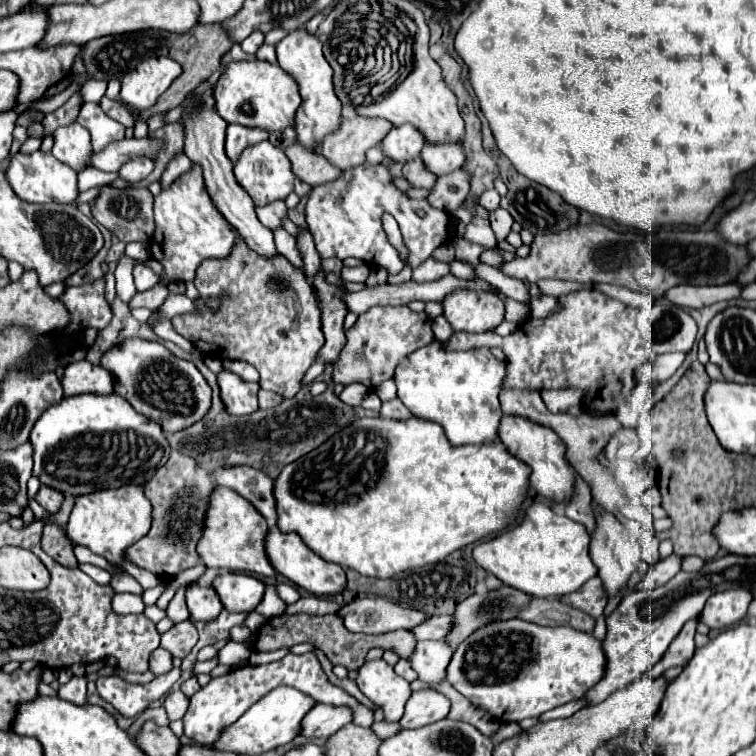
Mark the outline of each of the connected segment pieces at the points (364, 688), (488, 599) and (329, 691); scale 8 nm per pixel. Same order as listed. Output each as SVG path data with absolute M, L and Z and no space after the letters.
M384 659L364 663L356 679L360 691L384 711L386 721L400 721L404 713L404 703L410 697L410 683L394 673Z
M508 585L486 591L484 595L474 593L456 605L456 611L452 615L454 629L450 629L446 643L456 649L470 633L480 629L482 625L518 617L518 609L524 609L530 601L532 597L526 597L526 593L518 593L518 589L510 589Z
M288 653L286 657L282 657L280 661L268 663L268 665L246 665L240 669L234 669L226 675L214 677L206 687L202 687L196 695L190 697L190 707L184 715L184 735L190 737L192 741L200 743L200 745L212 745L218 739L218 733L222 727L234 723L248 707L252 707L256 701L260 701L266 693L270 693L272 689L286 685L286 687L294 687L302 693L306 693L308 697L314 697L316 703L328 703L328 705L346 705L352 709L354 713L354 723L362 725L362 727L370 727L374 717L372 711L362 705L360 701L356 701L352 695L348 695L344 689L332 685L326 677L326 673L322 671L320 661L316 659L314 653L304 653L304 655L292 655Z

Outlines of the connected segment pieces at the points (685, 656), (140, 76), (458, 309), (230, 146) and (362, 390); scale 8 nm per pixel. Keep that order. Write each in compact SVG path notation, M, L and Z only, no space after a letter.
M692 619L692 621L688 621L682 627L682 631L672 641L672 645L666 651L666 655L662 657L662 661L656 667L650 669L648 677L660 677L666 669L678 667L678 665L686 665L690 661L690 657L694 655L694 633L696 633L696 625L698 625L698 621Z
M170 57L144 59L122 79L120 97L140 111L150 109L180 75L182 65L178 65L178 61Z
M460 289L444 299L444 317L454 331L492 331L504 321L504 301L494 293Z
M228 125L226 129L226 155L230 157L232 165L234 161L238 161L238 153L242 153L242 149L266 141L268 133L264 129L250 129L244 125Z
M346 385L344 391L340 393L340 399L342 399L344 403L356 407L356 405L362 403L362 399L364 399L364 395L366 395L368 391L370 391L370 389L368 389L366 385Z

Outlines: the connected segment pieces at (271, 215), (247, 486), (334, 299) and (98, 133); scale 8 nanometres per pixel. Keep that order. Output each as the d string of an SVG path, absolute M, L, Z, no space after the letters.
M274 201L274 205L262 205L262 209L258 209L258 205L256 205L254 211L258 213L258 221L262 221L262 225L266 225L270 229L280 227L280 219L286 217L284 201Z
M234 465L234 469L218 469L214 473L214 481L220 487L228 487L242 497L246 497L268 521L270 527L276 523L276 503L274 503L274 479L266 477L266 473L250 467L250 465Z
M322 259L320 271L314 275L314 281L312 281L322 309L322 333L326 337L322 349L318 351L318 359L322 359L326 365L334 365L334 361L338 361L338 353L342 351L342 345L346 345L344 327L342 327L344 317L348 313L344 303L346 289L326 281L328 273L340 275L340 271L342 271L342 261Z
M84 103L80 109L76 122L84 125L92 135L94 151L104 149L112 141L124 139L126 127L114 119L110 119L97 103Z

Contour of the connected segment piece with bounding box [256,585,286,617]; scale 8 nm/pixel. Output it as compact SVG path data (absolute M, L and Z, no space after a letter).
M268 585L266 587L266 593L264 593L264 599L256 607L256 611L258 613L264 613L266 617L272 617L272 615L282 615L284 609L286 609L286 603L276 595L274 585Z

